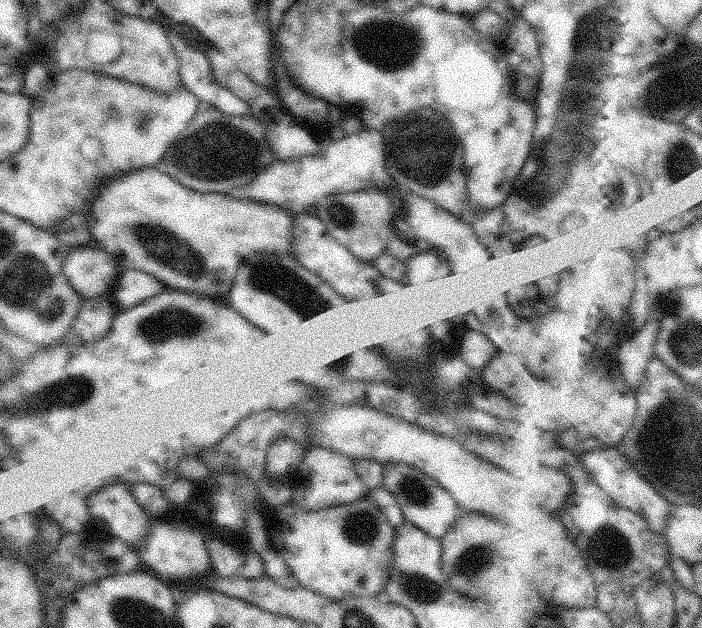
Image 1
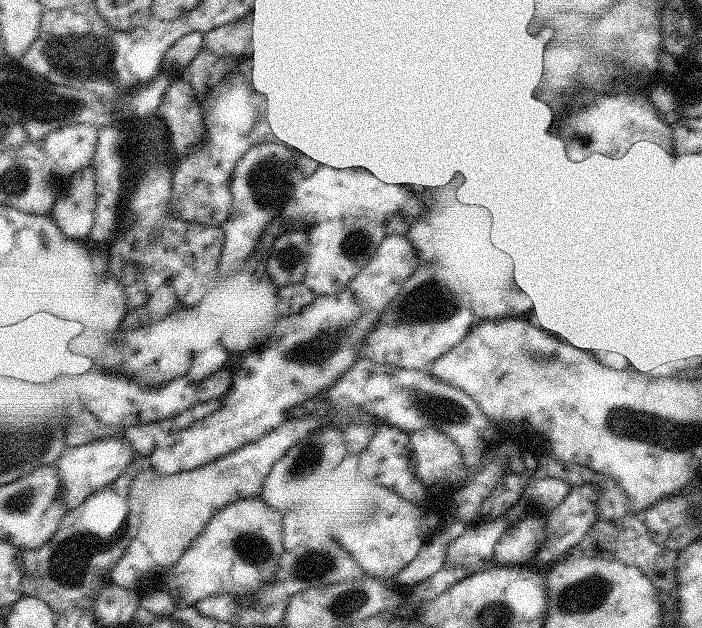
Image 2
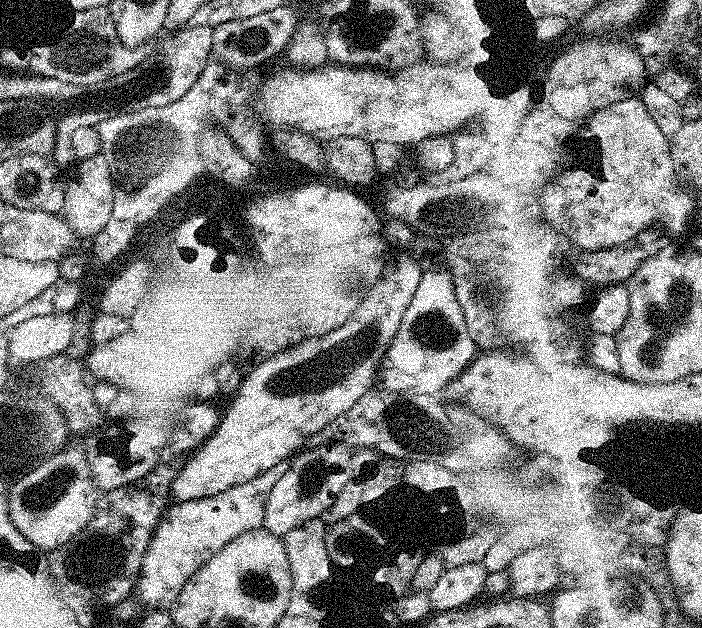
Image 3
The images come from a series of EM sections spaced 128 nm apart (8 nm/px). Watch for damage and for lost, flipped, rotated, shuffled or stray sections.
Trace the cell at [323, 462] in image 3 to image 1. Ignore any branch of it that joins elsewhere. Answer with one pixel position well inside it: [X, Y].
[422, 506]

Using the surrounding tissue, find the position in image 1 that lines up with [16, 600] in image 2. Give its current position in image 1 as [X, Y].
[667, 589]

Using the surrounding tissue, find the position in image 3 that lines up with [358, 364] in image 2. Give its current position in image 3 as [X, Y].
[352, 394]

